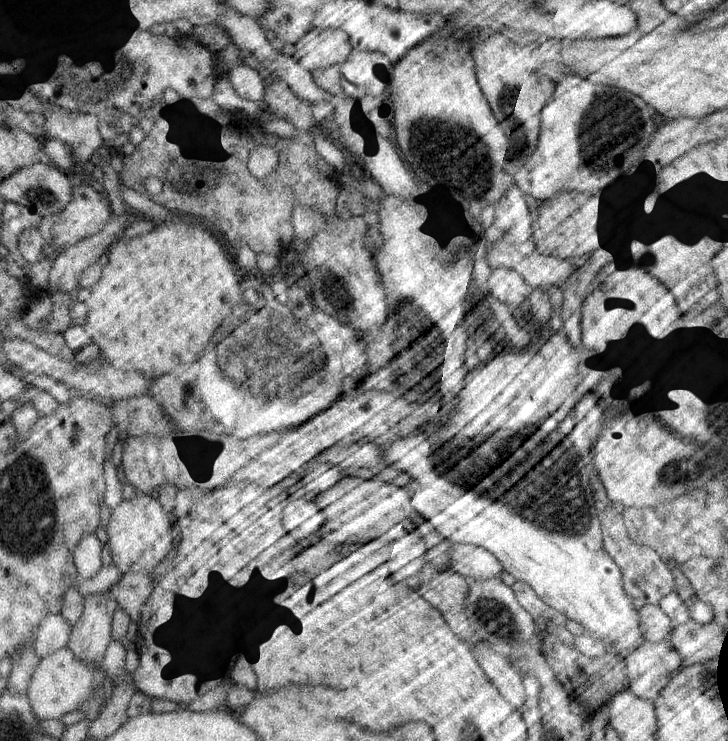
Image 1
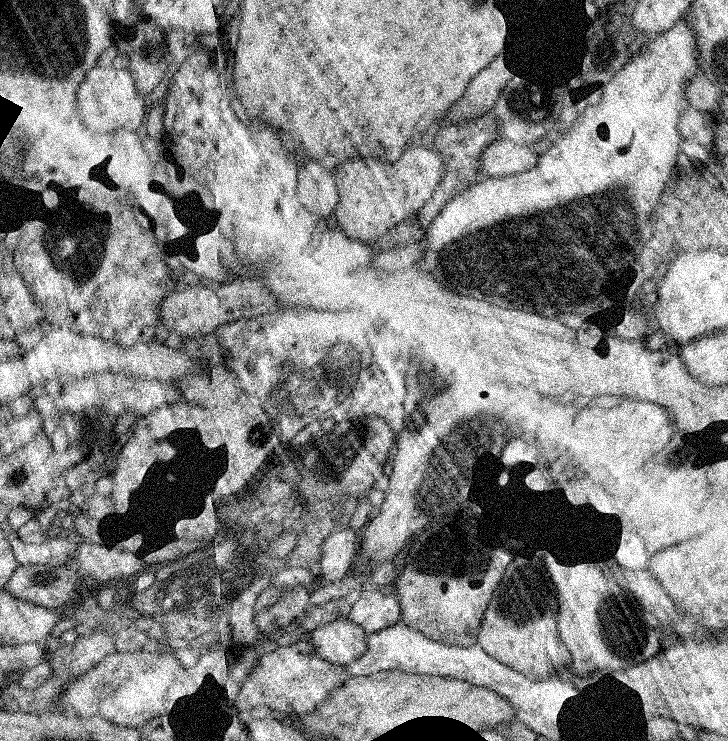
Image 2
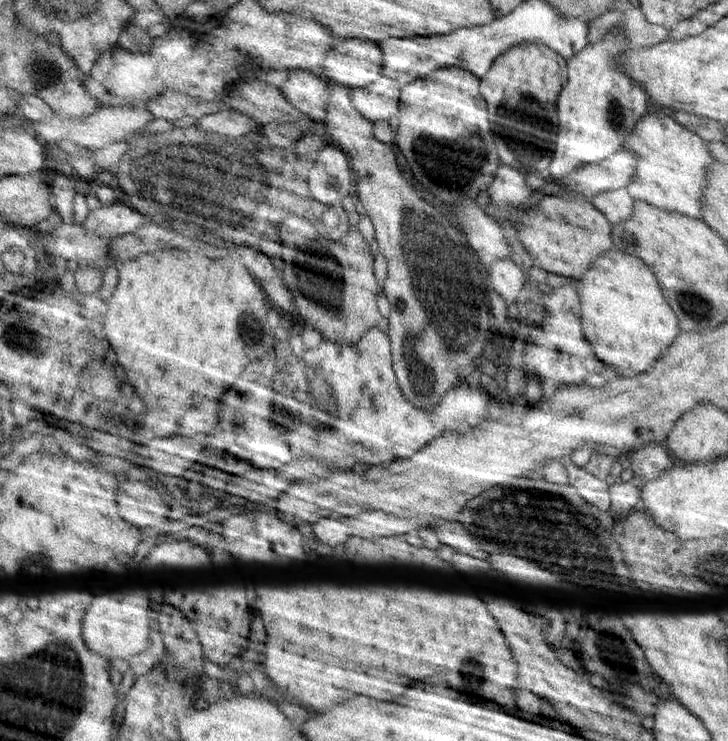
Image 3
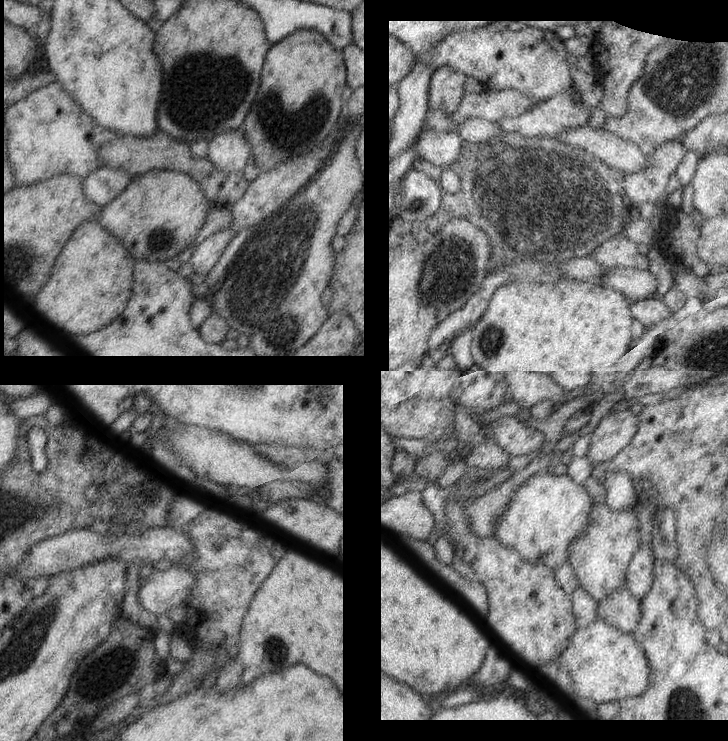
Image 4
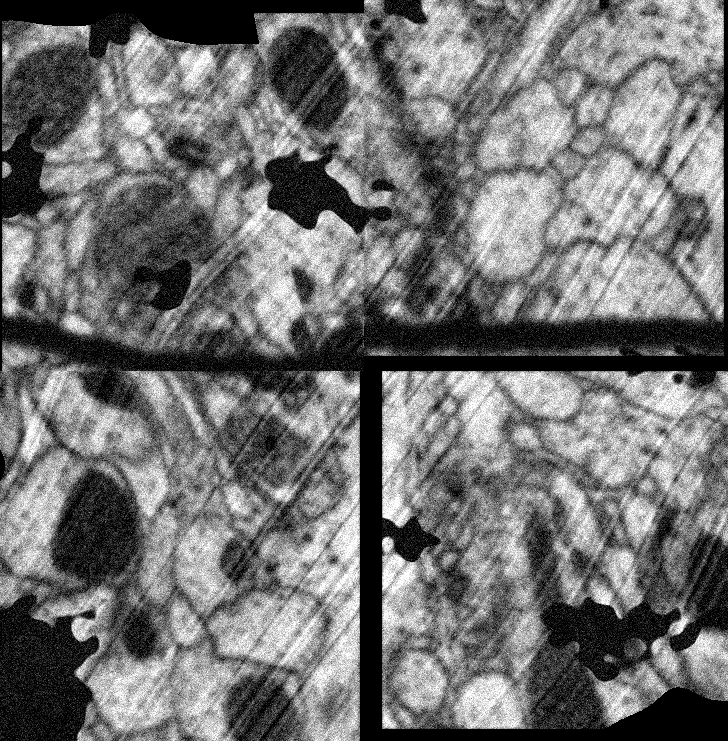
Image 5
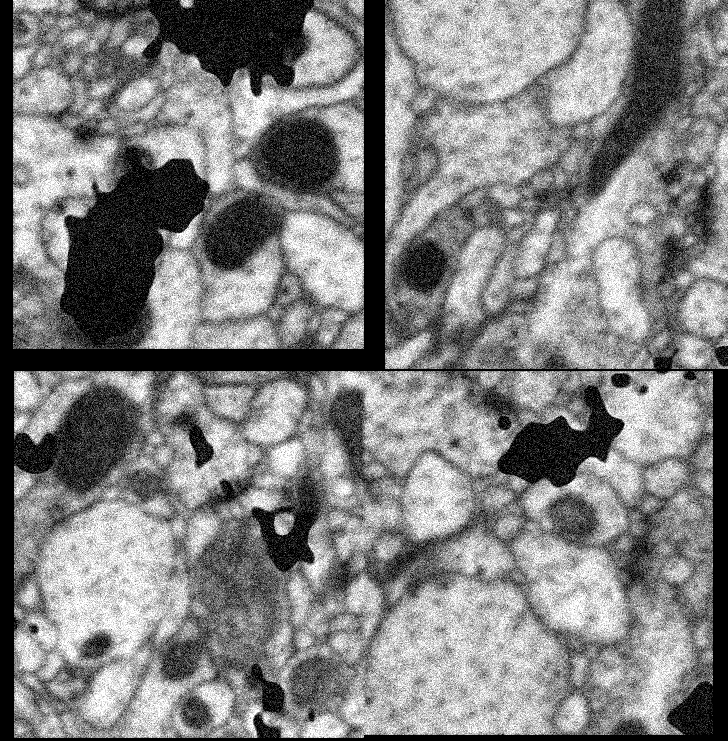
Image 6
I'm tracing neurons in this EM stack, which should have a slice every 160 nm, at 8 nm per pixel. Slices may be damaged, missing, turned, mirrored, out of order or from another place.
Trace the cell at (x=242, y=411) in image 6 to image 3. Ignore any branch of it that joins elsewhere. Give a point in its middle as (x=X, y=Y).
(x=23, y=200)

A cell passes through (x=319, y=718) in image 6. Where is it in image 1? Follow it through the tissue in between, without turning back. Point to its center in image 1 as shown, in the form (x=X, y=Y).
(x=366, y=73)

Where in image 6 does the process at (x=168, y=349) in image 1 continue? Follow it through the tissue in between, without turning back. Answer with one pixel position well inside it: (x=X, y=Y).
(x=103, y=572)

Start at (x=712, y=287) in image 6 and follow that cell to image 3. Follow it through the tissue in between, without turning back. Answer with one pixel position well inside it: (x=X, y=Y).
(x=705, y=434)

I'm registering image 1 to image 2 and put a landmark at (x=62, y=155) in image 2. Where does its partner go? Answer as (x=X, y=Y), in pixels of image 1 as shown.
(x=5, y=622)

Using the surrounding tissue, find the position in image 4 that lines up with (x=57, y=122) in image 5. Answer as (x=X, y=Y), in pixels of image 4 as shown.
(x=667, y=79)

